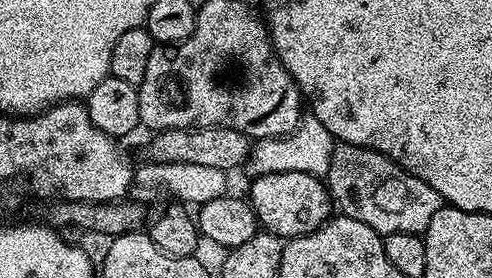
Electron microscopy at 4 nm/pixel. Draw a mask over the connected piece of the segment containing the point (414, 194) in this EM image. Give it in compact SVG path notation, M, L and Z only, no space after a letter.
M335 142L324 182L341 214L364 221L364 225L383 237L392 233L422 235L428 225L432 225L432 217L436 217L436 213L444 206L440 193L436 193L432 185L420 181L420 177L409 175L387 155L351 143Z

